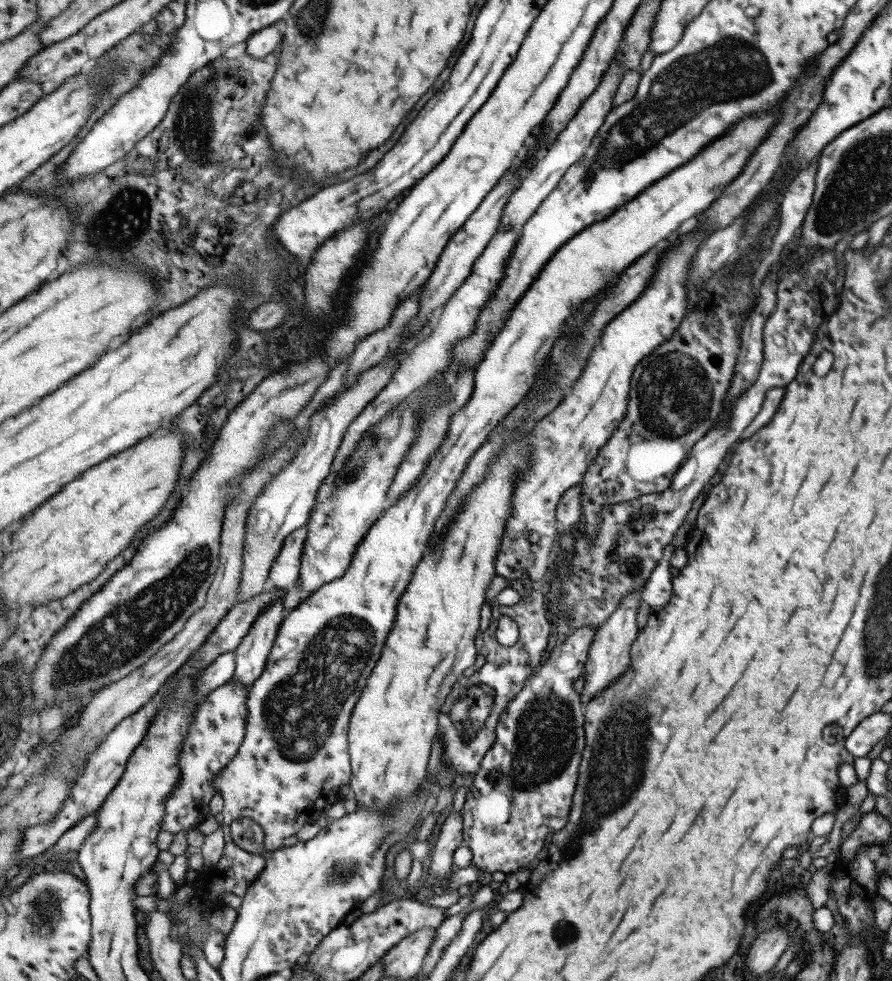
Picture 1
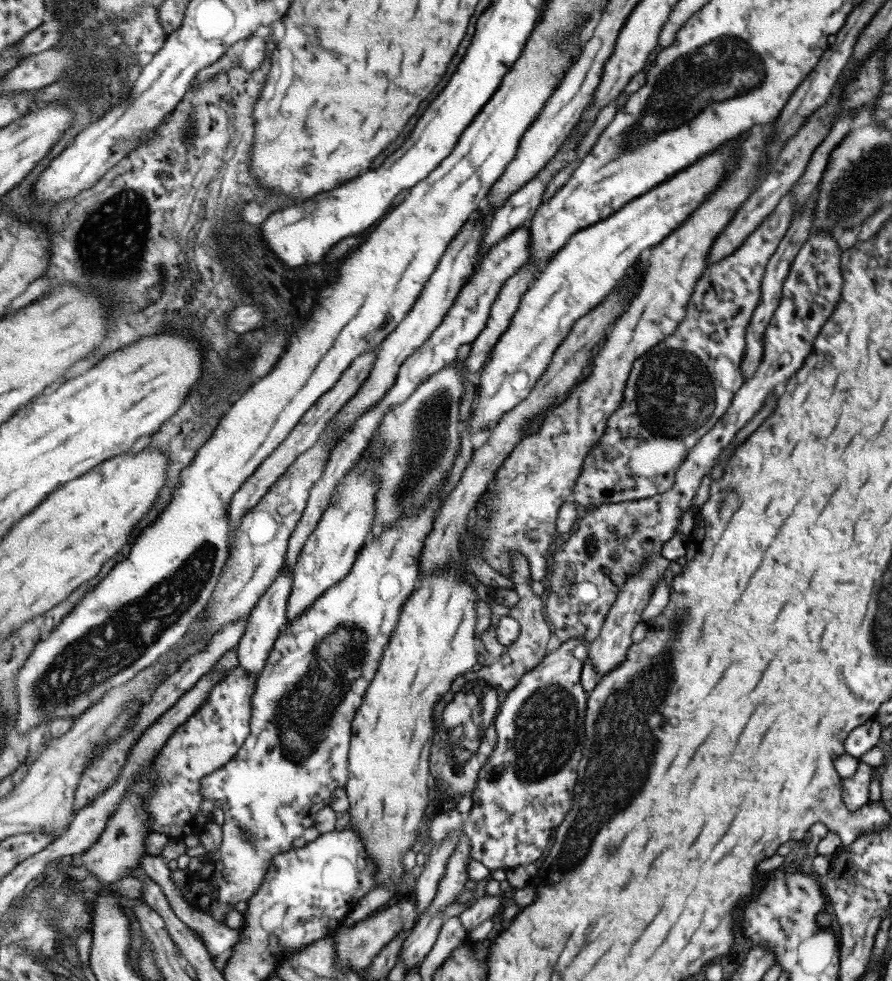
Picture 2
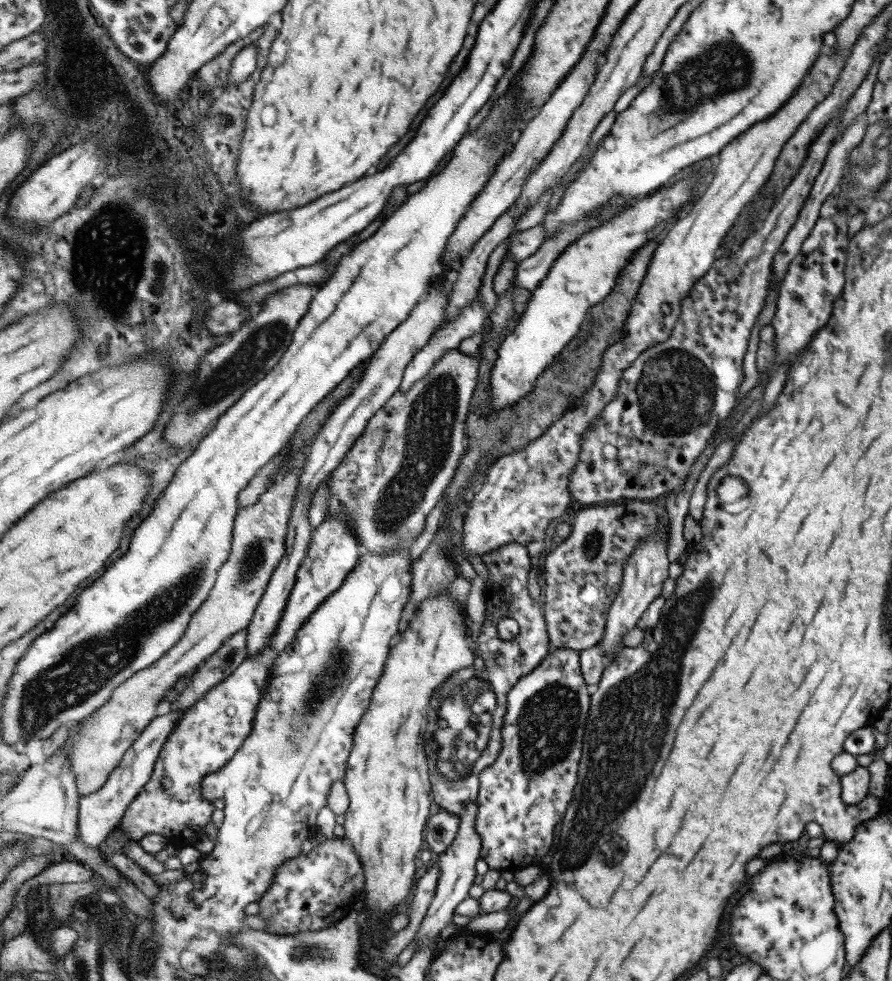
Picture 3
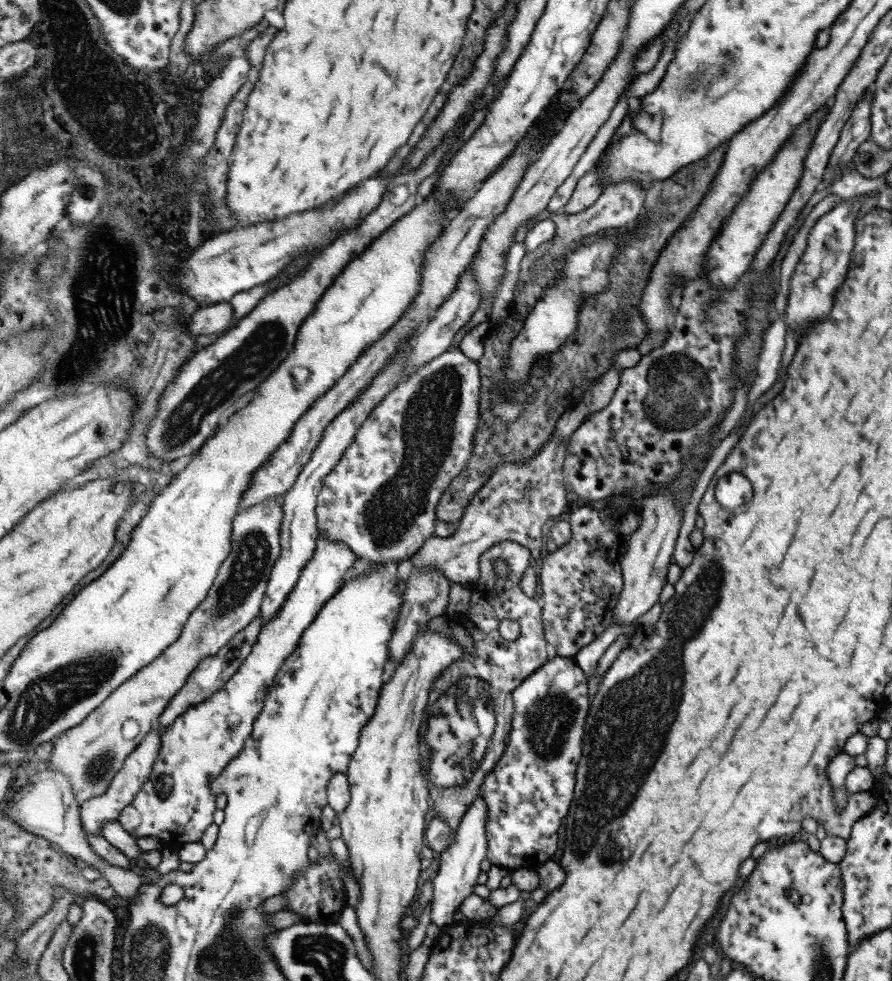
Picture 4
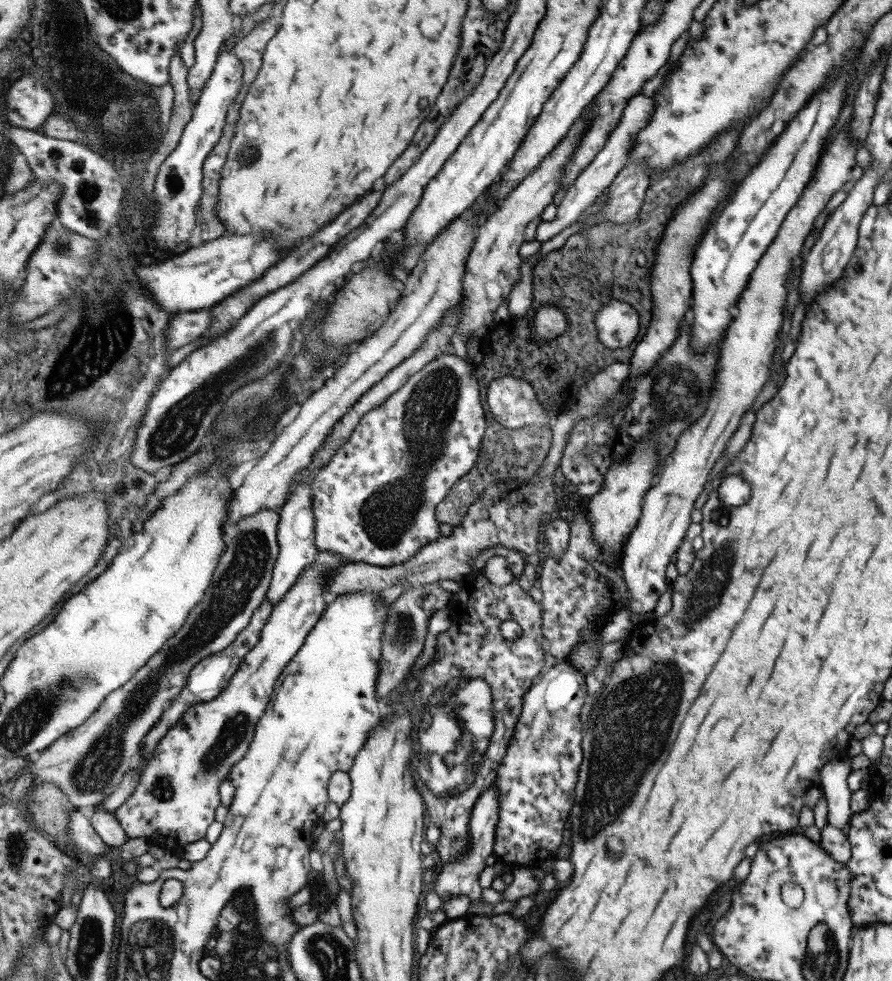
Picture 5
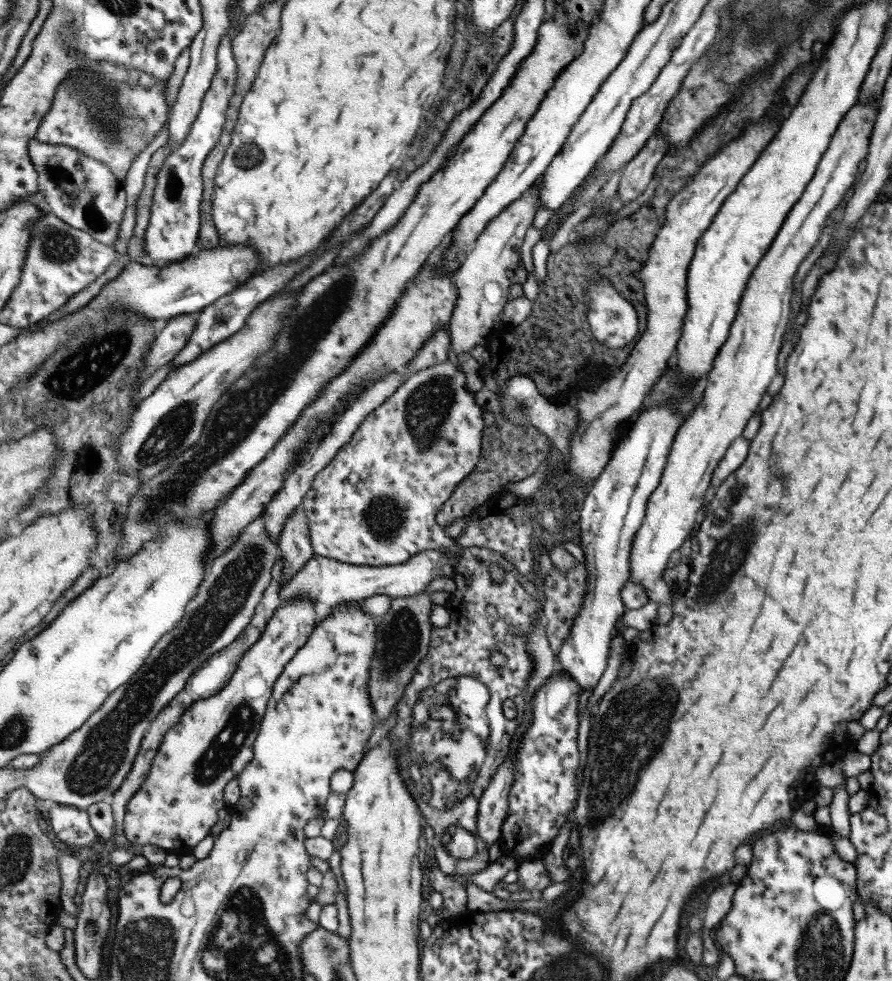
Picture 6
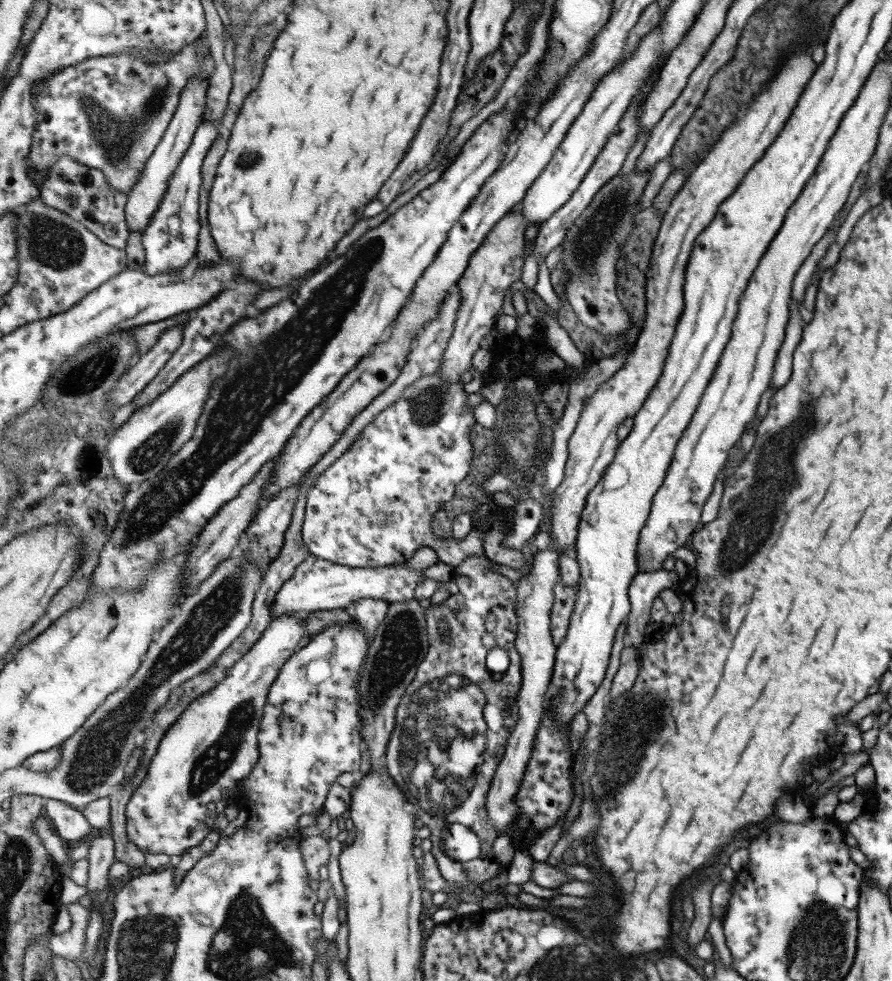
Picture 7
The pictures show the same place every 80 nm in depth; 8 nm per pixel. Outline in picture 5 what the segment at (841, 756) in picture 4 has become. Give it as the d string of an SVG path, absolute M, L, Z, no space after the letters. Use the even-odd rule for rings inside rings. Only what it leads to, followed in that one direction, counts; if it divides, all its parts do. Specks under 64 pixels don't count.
M848 757L831 760L818 770L826 799L827 824L838 830L848 824L851 816L850 790L846 783L847 775L851 771Z

